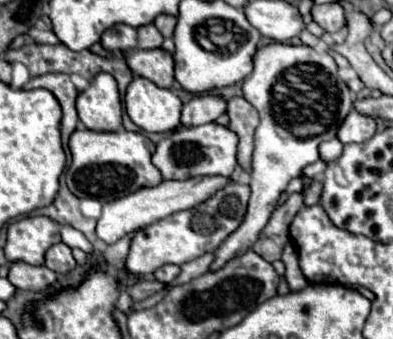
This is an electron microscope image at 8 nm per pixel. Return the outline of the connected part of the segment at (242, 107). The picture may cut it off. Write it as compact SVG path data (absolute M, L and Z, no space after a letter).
M231 97L227 101L227 117L229 129L237 133L237 161L245 173L251 173L251 157L253 157L253 135L259 125L259 115L249 101L243 97Z

